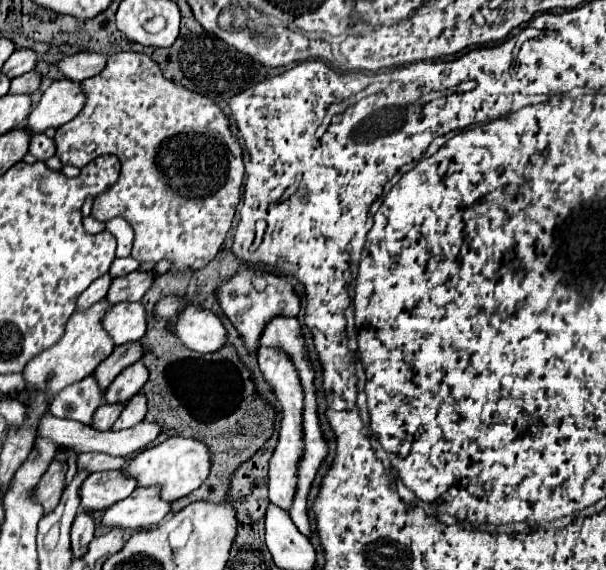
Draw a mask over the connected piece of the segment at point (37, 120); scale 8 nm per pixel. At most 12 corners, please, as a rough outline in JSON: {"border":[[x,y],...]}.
{"border":[[55,80],[27,118],[31,132],[59,128],[85,106],[79,82]]}

